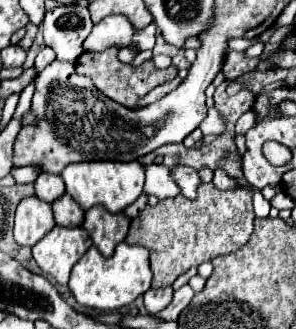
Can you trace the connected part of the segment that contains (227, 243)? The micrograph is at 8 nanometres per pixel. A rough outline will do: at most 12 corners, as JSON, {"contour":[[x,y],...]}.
{"contour":[[245,187],[147,205],[127,243],[151,249],[153,289],[241,249]]}

